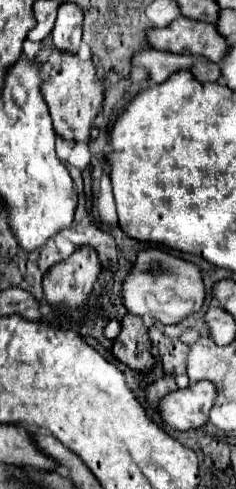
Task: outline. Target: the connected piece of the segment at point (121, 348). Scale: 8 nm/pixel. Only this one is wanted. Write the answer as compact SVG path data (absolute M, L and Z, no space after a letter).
M126 313L122 319L122 331L114 341L114 355L128 367L136 371L152 369L152 355L150 355L150 339L146 333L146 325L140 317Z

